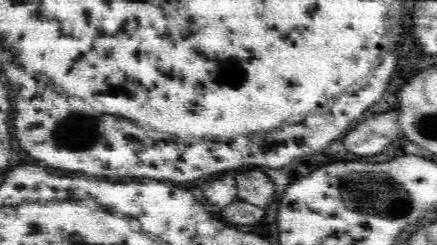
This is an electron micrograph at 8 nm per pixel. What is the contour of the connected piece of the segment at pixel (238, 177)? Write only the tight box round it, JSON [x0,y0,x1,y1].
[234,171,274,207]

